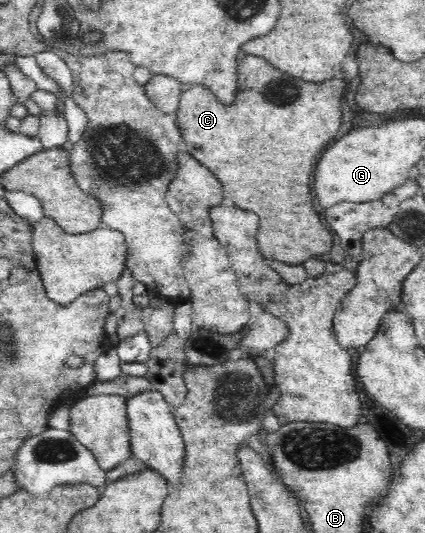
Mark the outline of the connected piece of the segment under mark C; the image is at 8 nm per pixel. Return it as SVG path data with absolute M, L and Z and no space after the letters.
M253 55L240 60L238 66L238 92L230 106L220 102L204 85L193 85L180 93L176 115L181 136L187 151L200 160L200 164L208 166L222 182L226 196L230 196L242 210L252 210L260 216L257 230L260 255L285 264L301 265L305 260L328 253L337 241L332 230L324 226L314 210L310 182L318 156L324 152L324 144L328 146L340 130L340 100L344 98L346 84L340 78L320 84L304 82Z

